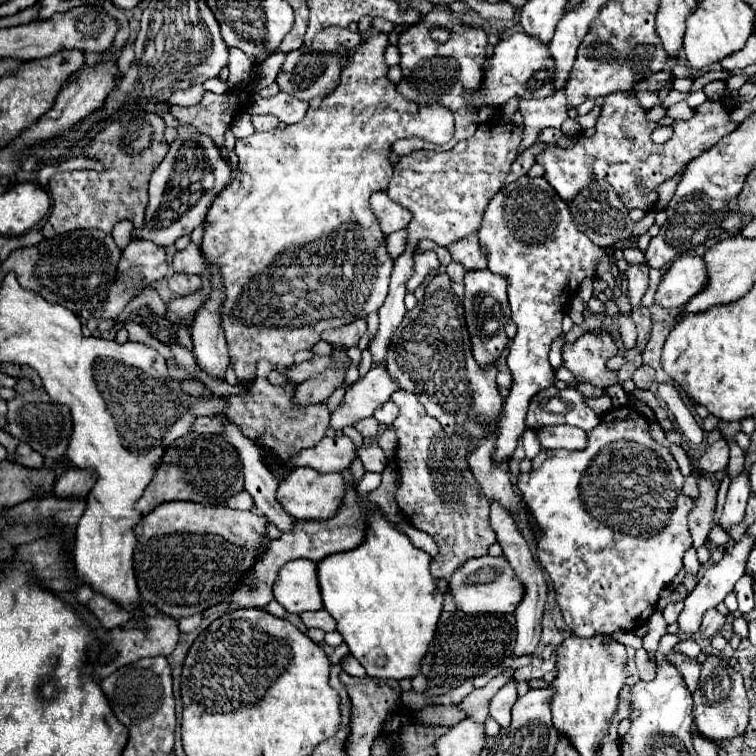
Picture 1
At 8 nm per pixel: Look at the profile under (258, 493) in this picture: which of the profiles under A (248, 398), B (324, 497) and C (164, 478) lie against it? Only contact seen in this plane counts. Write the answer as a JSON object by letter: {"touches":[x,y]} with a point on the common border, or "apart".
{"A":{"touches":[244,434]},"B":{"touches":[281,504]},"C":{"touches":[239,458]}}

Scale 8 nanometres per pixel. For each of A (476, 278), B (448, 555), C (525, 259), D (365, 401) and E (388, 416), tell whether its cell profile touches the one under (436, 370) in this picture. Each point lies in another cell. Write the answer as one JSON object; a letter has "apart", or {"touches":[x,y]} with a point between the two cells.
{"A":{"touches":[469,333]},"B":{"touches":[427,411]},"C":{"touches":[501,409]},"D":{"touches":[393,377]},"E":"apart"}

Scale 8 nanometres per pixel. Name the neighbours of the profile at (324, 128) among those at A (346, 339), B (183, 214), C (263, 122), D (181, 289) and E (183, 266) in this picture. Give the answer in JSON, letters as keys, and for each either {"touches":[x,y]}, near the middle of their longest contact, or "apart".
{"A":{"touches":[339,325]},"B":{"touches":[218,194]},"C":{"touches":[266,130]},"D":{"touches":[194,292]},"E":{"touches":[203,259]}}

